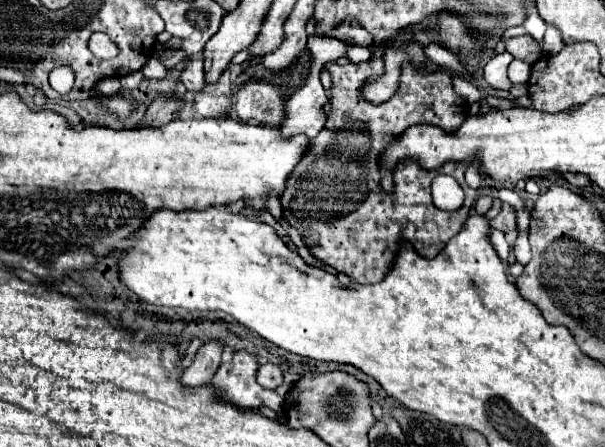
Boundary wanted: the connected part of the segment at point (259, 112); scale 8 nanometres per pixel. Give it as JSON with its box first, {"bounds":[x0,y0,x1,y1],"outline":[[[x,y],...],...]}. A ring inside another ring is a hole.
{"bounds":[237,81,285,125],"outline":[[[251,81],[237,93],[237,117],[257,125],[277,125],[283,119],[285,95],[265,81]]]}

